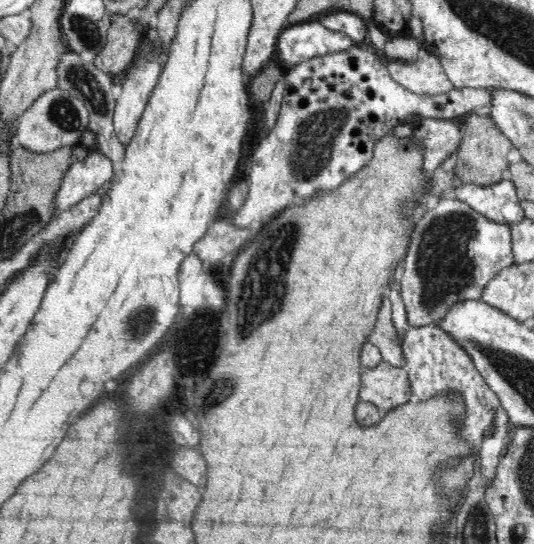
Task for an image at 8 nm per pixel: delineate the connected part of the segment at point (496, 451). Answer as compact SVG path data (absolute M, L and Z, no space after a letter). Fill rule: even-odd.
M498 410L495 415L494 428L491 433L482 441L482 478L486 484L496 476L498 463L504 457L504 449L510 442L511 421L506 410Z

